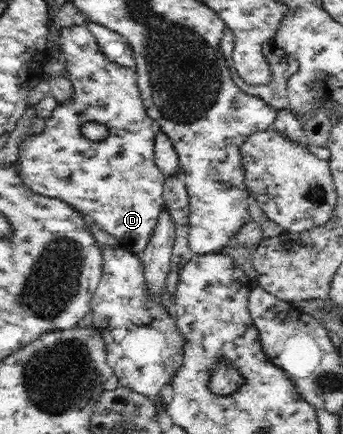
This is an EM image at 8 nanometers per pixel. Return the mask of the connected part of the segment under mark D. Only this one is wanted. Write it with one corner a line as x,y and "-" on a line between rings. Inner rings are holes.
86,23
62,27
59,34
60,51
66,59
67,78
73,84
72,98
58,104
50,118
45,119
42,132
27,136
18,146
19,178
33,193
58,198
72,205
97,223
99,228
115,236
125,249
141,256
163,208
162,194
166,179
155,163
154,121
147,116
146,106
140,96
136,69
108,61
-
84,124
105,124
109,130
106,140
98,142
86,139
80,131
80,126

